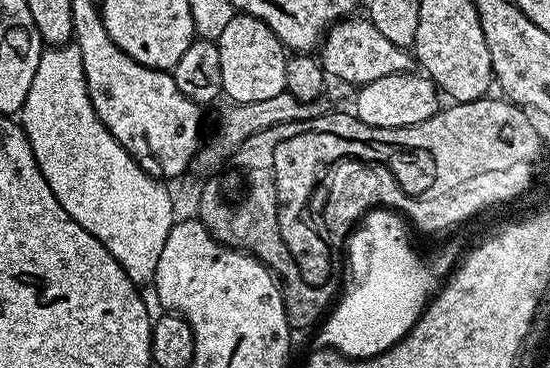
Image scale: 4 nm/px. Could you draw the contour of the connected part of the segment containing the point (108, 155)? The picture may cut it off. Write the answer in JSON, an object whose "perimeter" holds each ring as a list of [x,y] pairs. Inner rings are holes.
{"perimeter":[[[73,42],[44,49],[39,56],[37,73],[33,76],[29,95],[23,103],[21,127],[27,135],[37,166],[45,182],[49,182],[49,190],[53,190],[57,202],[61,202],[72,220],[76,220],[81,227],[89,230],[89,234],[93,234],[93,238],[101,241],[135,285],[150,285],[155,278],[157,258],[161,258],[161,249],[165,246],[165,238],[169,238],[172,226],[172,221],[159,216],[155,208],[167,208],[171,200],[166,190],[143,169],[146,167],[134,160],[121,146],[121,142],[109,134],[101,118],[97,118],[97,110],[93,110],[85,82],[80,48]]]}

